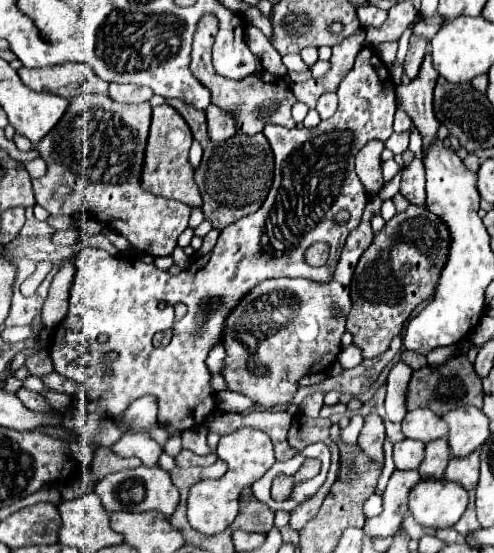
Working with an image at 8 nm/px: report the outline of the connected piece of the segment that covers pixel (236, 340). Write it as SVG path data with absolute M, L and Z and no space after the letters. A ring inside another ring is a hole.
M380 197L368 199L360 225L350 233L342 249L330 285L314 285L314 281L306 279L270 279L258 283L240 299L234 311L226 317L222 331L222 345L226 349L222 375L230 391L242 393L268 409L280 403L288 405L298 391L298 379L308 375L312 365L314 373L320 369L326 373L332 367L340 353L340 337L346 331L344 319L352 307L348 293L350 279L360 255L368 249L374 237L370 219L380 211L380 205ZM334 307L342 309L344 317L332 317L330 311Z

